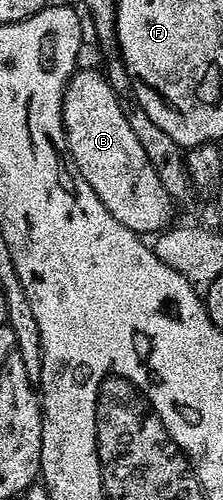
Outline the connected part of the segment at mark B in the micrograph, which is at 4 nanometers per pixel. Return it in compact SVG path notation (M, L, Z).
M79 69L71 76L62 97L62 123L66 129L66 149L70 161L80 176L88 180L92 192L100 196L100 204L104 204L104 208L108 208L108 212L112 212L112 216L124 224L124 228L140 236L154 236L171 225L170 194L164 184L160 184L160 176L156 176L152 164L148 164L148 156L144 156L144 148L140 145L140 140L136 140L136 135L120 108L120 98L103 73Z

